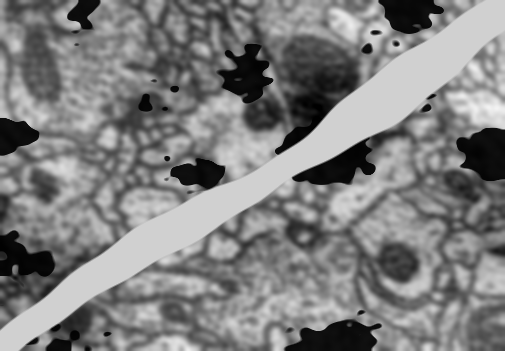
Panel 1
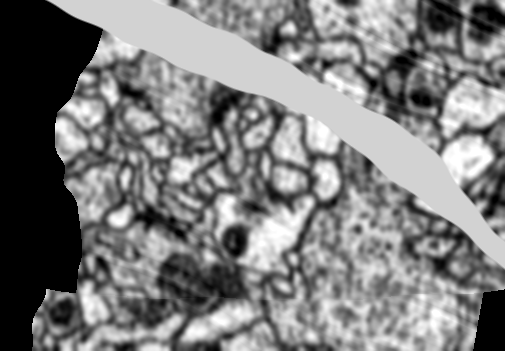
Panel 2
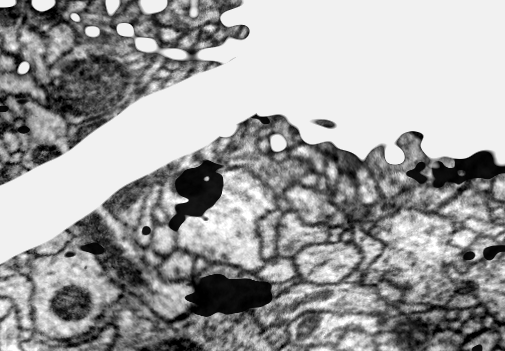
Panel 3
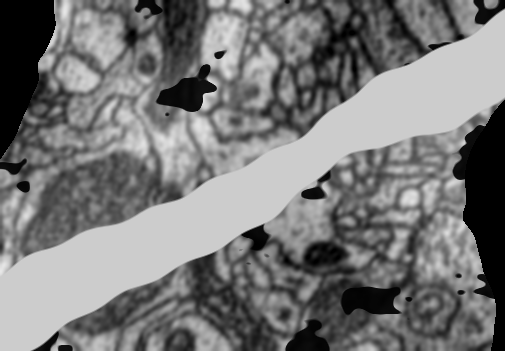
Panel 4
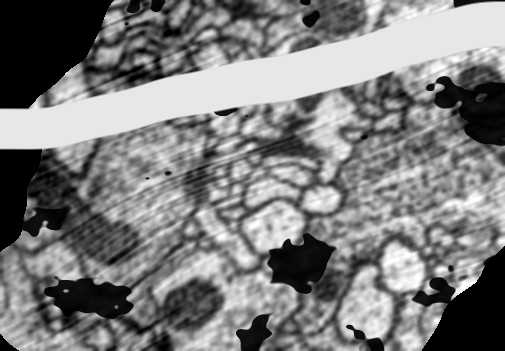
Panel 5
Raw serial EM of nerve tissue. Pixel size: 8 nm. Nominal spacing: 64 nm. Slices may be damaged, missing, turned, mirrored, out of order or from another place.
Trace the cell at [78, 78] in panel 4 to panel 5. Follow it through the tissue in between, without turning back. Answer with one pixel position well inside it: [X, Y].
[404, 269]

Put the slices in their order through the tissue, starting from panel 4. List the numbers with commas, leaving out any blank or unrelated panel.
4, 3, 1, 2, 5

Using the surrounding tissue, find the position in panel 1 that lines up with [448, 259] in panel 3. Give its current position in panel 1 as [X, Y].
[21, 210]

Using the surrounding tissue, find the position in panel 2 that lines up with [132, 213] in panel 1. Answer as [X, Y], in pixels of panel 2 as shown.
[352, 72]

